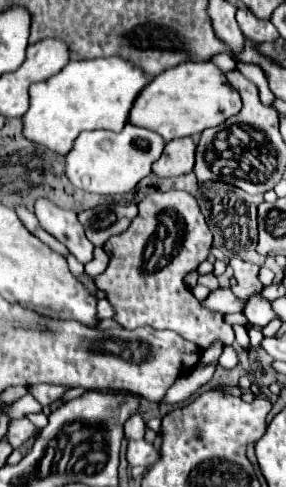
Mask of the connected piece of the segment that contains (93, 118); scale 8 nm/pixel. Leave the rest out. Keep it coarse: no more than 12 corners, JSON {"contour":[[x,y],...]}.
{"contour":[[122,57],[30,85],[24,137],[118,131],[150,77]]}

